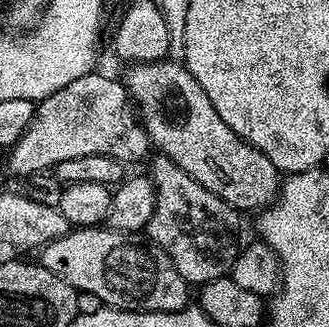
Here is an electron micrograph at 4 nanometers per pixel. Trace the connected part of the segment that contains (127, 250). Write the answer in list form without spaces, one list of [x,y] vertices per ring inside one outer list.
[[[105,225],[70,229],[63,237],[40,248],[39,262],[43,269],[51,269],[55,277],[67,281],[74,291],[95,293],[102,305],[115,307],[118,311],[183,311],[191,303],[190,284],[178,273],[175,265],[171,265],[167,253],[141,233],[110,231]]]

